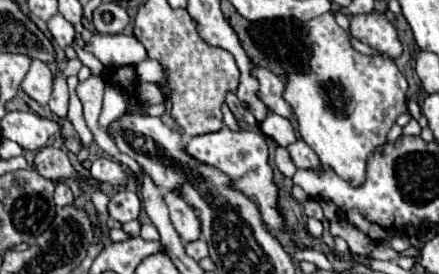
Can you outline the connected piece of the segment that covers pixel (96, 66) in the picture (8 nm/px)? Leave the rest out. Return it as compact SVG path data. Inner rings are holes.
M73 42L71 46L75 49L82 64L87 66L93 75L100 75L102 73L105 67L93 54L84 51L81 47L76 45L75 42Z

